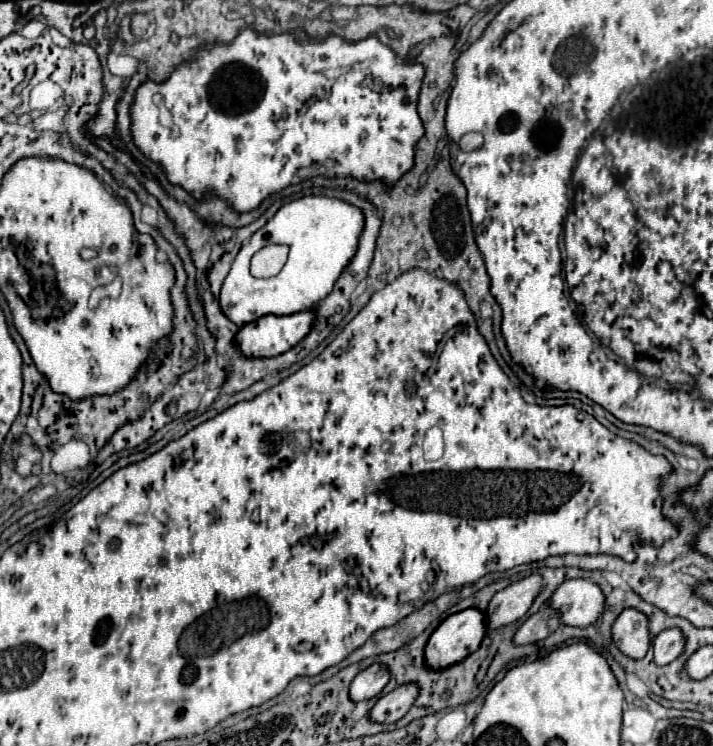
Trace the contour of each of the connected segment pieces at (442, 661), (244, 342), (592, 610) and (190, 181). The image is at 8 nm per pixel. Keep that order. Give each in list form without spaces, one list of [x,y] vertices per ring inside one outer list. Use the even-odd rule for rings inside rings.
[[[467,608],[463,612],[451,614],[445,618],[439,628],[431,634],[429,644],[425,646],[425,660],[429,660],[429,668],[449,668],[449,664],[457,664],[457,660],[465,660],[469,652],[475,652],[485,636],[485,616],[477,608]]]
[[[305,310],[291,316],[261,316],[261,320],[241,326],[235,342],[245,356],[279,356],[311,332],[313,312],[315,310]]]
[[[565,580],[547,604],[559,612],[561,624],[585,628],[601,616],[605,596],[591,580]]]
[[[245,28],[231,44],[205,44],[199,50],[199,56],[191,62],[181,64],[175,68],[171,78],[163,84],[147,82],[139,86],[137,98],[131,108],[131,132],[135,144],[141,148],[141,152],[151,158],[153,162],[161,164],[165,168],[165,174],[171,184],[179,184],[185,190],[189,190],[195,198],[201,198],[205,190],[213,190],[223,200],[231,202],[237,212],[249,212],[257,208],[263,198],[267,198],[273,192],[279,192],[281,188],[289,184],[299,184],[307,178],[313,178],[317,174],[327,176],[353,176],[357,180],[385,180],[385,184],[395,184],[407,170],[413,168],[415,158],[415,142],[423,136],[423,124],[417,114],[417,98],[423,78],[423,66],[421,64],[409,64],[409,62],[397,62],[397,56],[391,48],[381,44],[375,36],[369,36],[361,42],[349,44],[339,36],[329,36],[325,42],[311,42],[303,30],[297,30],[295,34],[281,34],[281,36],[257,36],[253,28]],[[161,106],[171,112],[171,122],[161,124]]]

